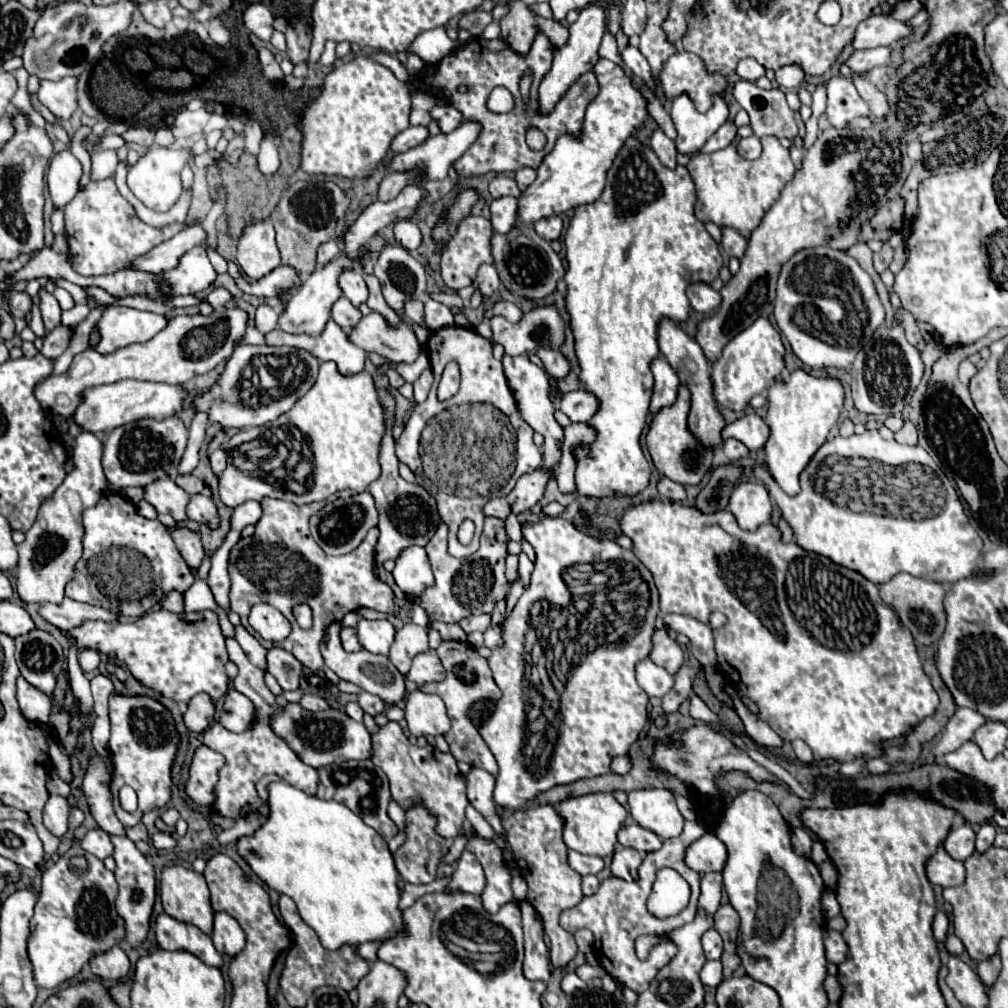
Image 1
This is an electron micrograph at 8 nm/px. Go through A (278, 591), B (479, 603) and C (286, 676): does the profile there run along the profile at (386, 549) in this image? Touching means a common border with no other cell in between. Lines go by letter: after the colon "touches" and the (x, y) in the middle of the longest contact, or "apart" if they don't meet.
A: touches (375, 544)
B: touches (434, 532)
C: apart

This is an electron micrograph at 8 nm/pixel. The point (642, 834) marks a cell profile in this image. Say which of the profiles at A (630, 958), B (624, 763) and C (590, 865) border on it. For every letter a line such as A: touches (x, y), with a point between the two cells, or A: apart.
A: touches (655, 850)
B: apart
C: apart

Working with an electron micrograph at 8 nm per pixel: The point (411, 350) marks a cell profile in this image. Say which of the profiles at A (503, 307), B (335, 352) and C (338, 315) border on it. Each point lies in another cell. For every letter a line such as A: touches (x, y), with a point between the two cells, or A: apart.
A: apart
B: touches (354, 343)
C: touches (355, 324)

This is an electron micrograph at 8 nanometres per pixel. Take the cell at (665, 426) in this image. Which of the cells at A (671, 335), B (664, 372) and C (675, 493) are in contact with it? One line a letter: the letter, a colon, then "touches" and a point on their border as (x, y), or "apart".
A: touches (687, 418)
B: touches (671, 404)
C: touches (675, 481)

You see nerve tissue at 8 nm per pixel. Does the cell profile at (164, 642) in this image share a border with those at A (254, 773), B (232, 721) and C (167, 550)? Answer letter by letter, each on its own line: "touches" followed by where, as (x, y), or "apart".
A: touches (226, 648)
B: touches (225, 694)
C: touches (139, 616)

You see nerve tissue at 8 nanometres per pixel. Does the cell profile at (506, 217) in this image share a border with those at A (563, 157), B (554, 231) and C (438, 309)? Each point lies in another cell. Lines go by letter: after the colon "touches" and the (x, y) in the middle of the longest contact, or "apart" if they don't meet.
A: touches (516, 211)
B: apart
C: apart

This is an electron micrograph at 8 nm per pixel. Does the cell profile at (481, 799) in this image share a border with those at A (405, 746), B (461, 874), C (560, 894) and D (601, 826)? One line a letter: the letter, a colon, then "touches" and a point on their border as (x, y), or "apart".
A: touches (465, 790)
B: apart
C: touches (504, 828)
D: apart

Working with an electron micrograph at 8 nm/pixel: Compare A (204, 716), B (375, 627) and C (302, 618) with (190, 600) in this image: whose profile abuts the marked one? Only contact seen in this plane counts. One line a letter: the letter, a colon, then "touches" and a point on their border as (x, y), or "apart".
A: apart
B: apart
C: apart

